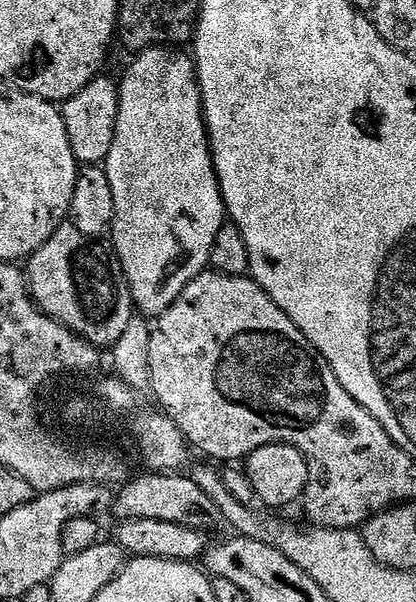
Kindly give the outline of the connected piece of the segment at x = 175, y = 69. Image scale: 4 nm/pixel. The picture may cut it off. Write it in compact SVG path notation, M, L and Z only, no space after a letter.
M179 47L164 48L162 50L164 62L158 57L160 55L158 52L147 51L136 56L131 64L126 66L124 73L127 74L124 75L123 81L118 82L119 110L115 138L105 162L109 187L113 187L113 207L115 208L115 222L109 234L109 241L125 271L125 279L129 283L134 308L148 319L162 315L179 298L181 291L185 291L189 282L208 268L215 240L225 223L223 193L219 189L219 178L215 176L215 162L211 160L211 142L207 135L207 123L203 119L203 96L199 90L199 76L195 74L195 59L190 52L182 53L183 51Z

